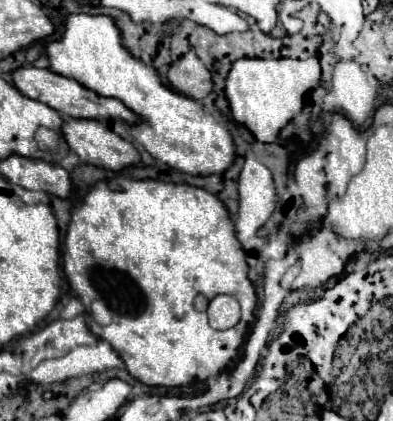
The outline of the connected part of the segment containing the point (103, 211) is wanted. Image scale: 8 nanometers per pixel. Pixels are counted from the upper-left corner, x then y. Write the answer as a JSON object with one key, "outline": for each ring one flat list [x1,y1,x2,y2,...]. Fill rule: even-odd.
{"outline":[[129,177,97,181,71,211,63,243,63,273,85,309,89,309,95,299,101,299,111,309,113,321,107,327,97,325,89,317,89,329,95,337,111,343,127,365,127,371,145,385,181,387,193,379,205,381,207,377,217,375,239,357,247,325,255,321,257,295,247,279,245,253,235,237,229,213,213,193,201,187,157,179,137,181],[221,293,233,295,243,307,241,321,227,331,211,329,207,313,200,310,202,306,199,305,199,310,194,307,196,300,213,299]]}

